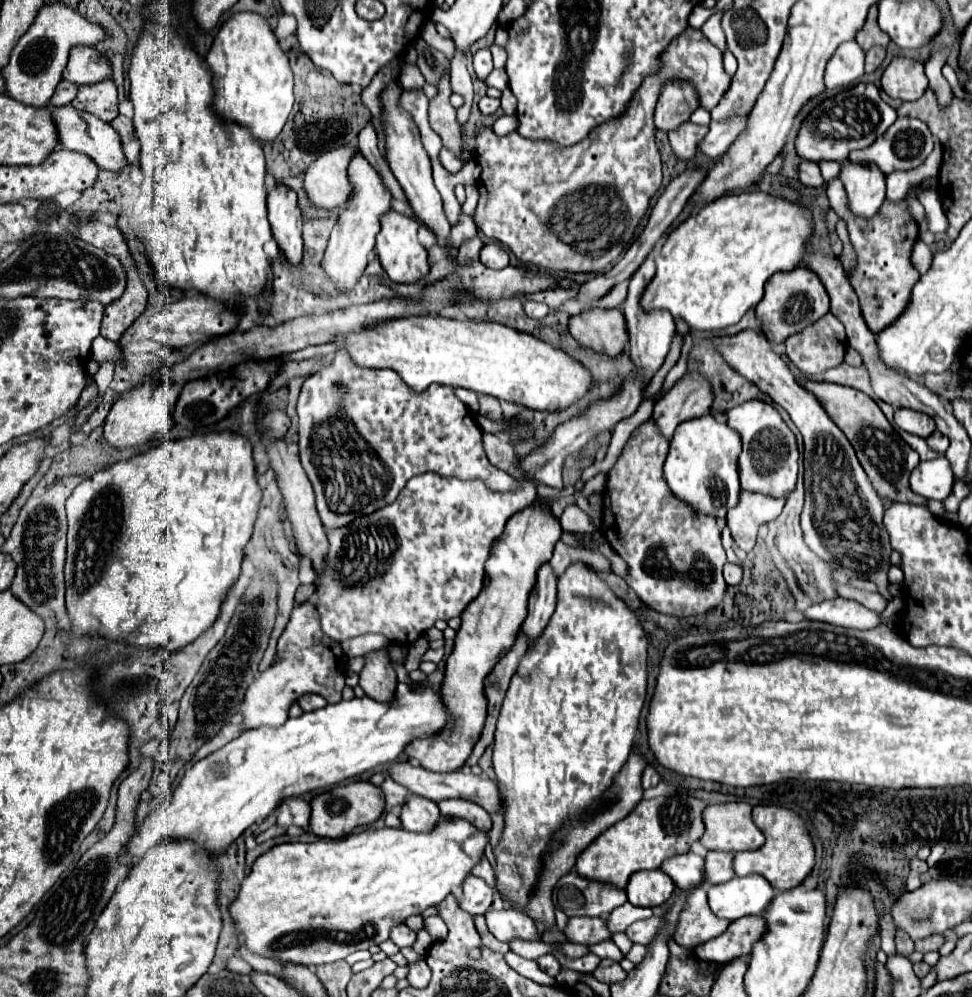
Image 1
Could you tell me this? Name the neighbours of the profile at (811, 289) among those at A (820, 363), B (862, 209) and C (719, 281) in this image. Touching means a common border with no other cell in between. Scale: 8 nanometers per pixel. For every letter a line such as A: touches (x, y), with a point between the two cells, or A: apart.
A: touches (805, 327)
B: apart
C: touches (769, 279)

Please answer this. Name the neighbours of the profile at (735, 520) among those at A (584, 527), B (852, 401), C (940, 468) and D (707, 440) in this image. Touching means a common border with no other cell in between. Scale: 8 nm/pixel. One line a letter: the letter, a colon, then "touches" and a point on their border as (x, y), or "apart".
A: apart
B: apart
C: apart
D: touches (736, 504)

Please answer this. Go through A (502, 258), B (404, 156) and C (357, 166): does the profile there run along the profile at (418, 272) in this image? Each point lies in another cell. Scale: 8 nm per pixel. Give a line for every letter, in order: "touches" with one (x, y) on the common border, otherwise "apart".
A: apart
B: touches (417, 221)
C: touches (379, 231)

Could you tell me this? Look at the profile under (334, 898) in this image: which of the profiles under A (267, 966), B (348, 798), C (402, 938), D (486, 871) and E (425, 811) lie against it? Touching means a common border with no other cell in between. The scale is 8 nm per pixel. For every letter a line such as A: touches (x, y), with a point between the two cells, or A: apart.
A: touches (260, 955)
B: touches (346, 836)
C: touches (393, 927)
D: touches (477, 863)
E: touches (421, 831)

